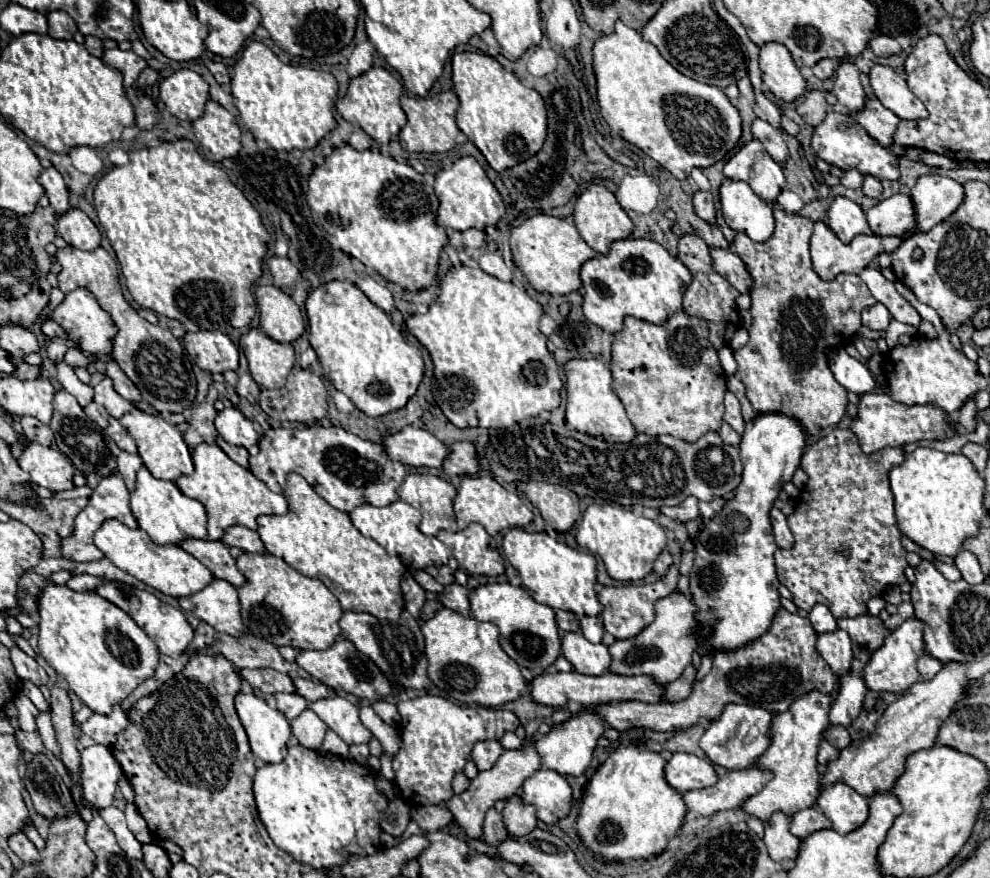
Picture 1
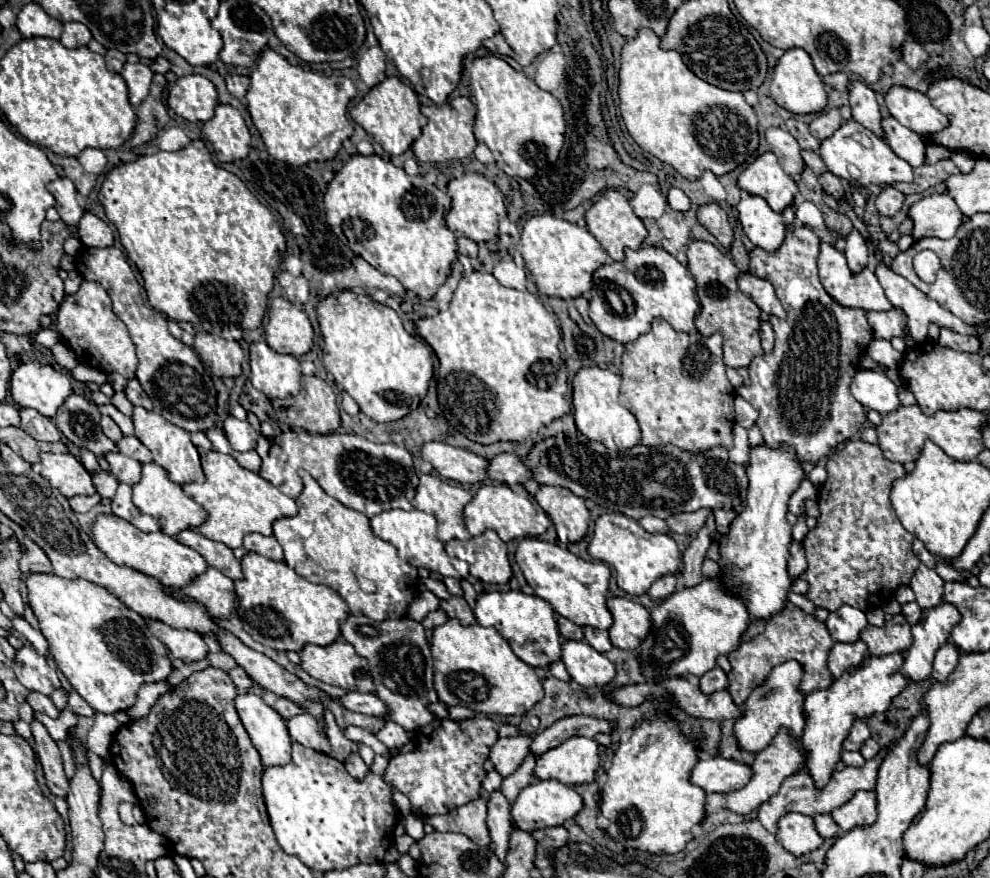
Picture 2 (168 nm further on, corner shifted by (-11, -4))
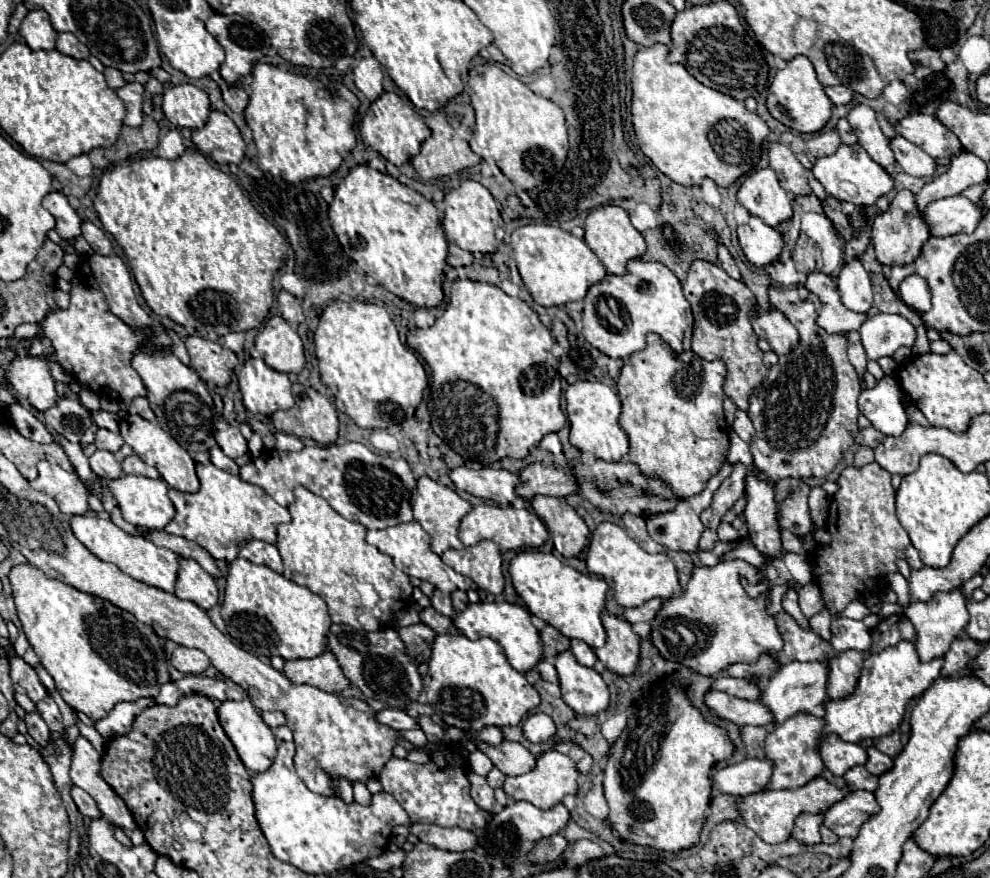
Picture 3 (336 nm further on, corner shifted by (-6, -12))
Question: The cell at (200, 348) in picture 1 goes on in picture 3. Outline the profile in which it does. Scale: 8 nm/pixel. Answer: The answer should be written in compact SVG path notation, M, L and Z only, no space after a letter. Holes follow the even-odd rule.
M189 336L185 346L189 350L193 368L207 384L227 386L231 382L238 363L238 358L232 351L199 336Z

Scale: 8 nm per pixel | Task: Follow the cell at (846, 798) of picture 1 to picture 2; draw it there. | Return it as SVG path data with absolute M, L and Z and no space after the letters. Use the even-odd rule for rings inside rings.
M874 790L856 792L850 802L832 810L834 822L844 832L848 832L856 826L870 826L876 820L876 816L878 816L878 810L876 810L876 792Z

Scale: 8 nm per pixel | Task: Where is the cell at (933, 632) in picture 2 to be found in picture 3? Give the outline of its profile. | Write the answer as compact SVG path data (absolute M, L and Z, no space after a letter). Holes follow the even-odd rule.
M955 588L951 592L937 592L937 596L933 596L933 600L913 602L905 609L902 609L897 603L884 603L879 615L885 619L900 612L905 614L915 626L915 632L917 632L915 648L917 648L921 662L935 660L937 656L943 656L947 652L949 644L963 632L963 628L969 622L969 612L965 608L965 596L959 592L959 588Z

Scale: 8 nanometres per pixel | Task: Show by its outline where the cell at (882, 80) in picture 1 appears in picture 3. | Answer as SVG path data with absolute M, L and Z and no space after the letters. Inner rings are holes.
M909 114L893 124L895 132L915 146L919 146L923 152L927 152L933 158L939 156L955 156L963 148L953 132L949 132L935 116L929 114Z

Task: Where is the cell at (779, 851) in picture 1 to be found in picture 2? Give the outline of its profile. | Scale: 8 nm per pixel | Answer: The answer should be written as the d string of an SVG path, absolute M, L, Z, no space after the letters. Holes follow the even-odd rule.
M786 814L778 820L778 842L794 856L816 850L824 838L816 832L814 820L806 814Z

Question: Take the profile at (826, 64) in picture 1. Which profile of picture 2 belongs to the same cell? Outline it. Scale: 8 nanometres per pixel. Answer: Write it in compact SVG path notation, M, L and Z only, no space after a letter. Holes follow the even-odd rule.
M844 72L828 74L828 76L824 76L824 82L826 82L828 86L832 86L834 90L840 90L840 92L848 90L848 84L850 84L850 80L848 80L848 76L846 76Z

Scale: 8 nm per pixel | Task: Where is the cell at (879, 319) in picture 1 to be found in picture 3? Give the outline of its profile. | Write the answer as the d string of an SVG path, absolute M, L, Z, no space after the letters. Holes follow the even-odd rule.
M875 314L863 322L859 328L861 344L867 358L891 356L899 346L913 346L915 328L909 320L897 314Z

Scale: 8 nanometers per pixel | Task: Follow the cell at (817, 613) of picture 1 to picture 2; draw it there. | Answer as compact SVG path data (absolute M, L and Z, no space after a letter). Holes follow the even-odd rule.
M840 606L838 610L830 612L830 616L826 620L826 626L828 626L834 640L852 644L860 638L862 628L868 626L868 620L866 614L858 608Z

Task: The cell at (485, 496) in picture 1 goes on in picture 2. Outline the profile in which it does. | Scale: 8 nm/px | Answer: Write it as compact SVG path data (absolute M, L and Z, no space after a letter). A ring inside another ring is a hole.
M484 484L472 498L472 502L464 508L464 522L472 536L480 536L484 530L494 530L504 542L524 536L542 536L552 524L548 514L538 506L534 506L526 496L518 496L506 484Z

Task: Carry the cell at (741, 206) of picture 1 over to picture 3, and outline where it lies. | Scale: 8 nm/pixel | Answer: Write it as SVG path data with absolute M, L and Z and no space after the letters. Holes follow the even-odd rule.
M751 216L747 224L737 226L737 234L739 234L739 246L751 264L765 266L779 258L783 238L775 228L767 226L761 218Z

